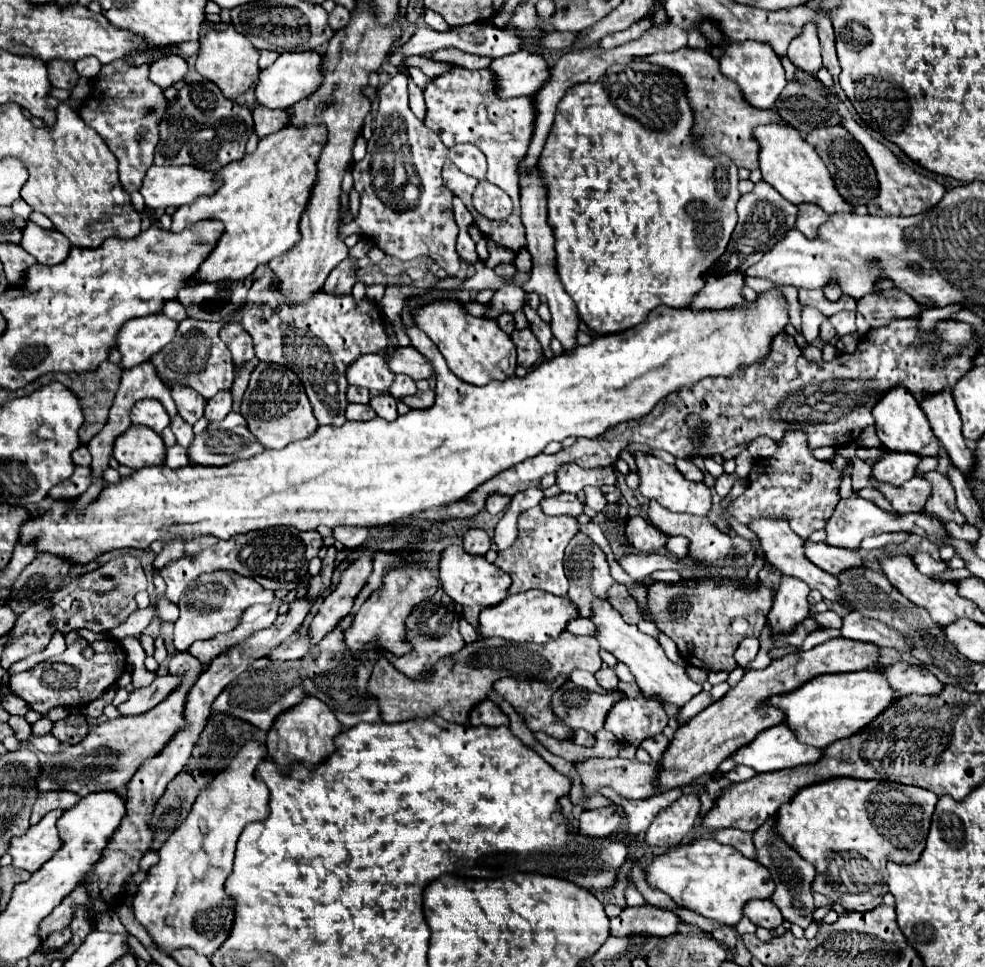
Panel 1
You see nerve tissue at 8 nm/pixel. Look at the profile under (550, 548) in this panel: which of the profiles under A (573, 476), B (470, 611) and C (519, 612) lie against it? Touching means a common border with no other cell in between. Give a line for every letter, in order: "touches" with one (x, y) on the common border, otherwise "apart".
A: apart
B: touches (506, 574)
C: touches (539, 589)

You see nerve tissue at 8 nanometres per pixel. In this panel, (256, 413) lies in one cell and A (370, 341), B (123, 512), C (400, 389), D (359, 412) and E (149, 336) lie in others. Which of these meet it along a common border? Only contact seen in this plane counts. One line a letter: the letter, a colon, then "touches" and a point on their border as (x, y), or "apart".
A: touches (302, 384)
B: touches (293, 440)
C: apart
D: apart
E: apart

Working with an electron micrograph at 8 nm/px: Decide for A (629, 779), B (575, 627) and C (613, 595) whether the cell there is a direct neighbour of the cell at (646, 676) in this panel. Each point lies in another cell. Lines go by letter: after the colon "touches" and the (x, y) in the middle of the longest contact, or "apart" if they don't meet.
A: apart
B: touches (592, 625)
C: touches (619, 612)

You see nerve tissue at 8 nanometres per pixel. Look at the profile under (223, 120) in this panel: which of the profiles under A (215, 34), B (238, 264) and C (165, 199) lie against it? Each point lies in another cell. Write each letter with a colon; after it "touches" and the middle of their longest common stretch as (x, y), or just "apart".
A: touches (216, 86)
B: touches (230, 162)
C: touches (185, 164)

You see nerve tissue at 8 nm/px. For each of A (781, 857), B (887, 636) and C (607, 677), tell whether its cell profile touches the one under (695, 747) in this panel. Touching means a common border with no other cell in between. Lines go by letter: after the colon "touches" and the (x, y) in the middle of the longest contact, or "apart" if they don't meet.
A: apart
B: touches (861, 641)
C: apart

